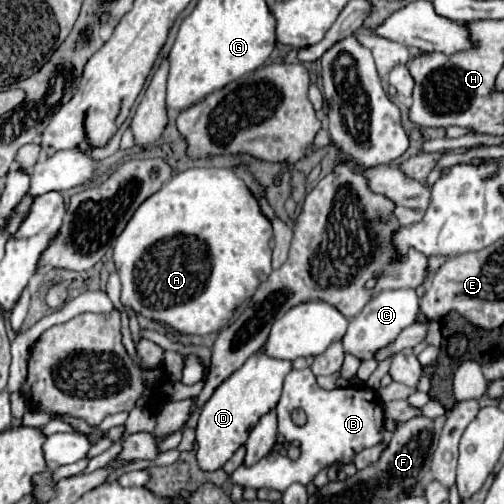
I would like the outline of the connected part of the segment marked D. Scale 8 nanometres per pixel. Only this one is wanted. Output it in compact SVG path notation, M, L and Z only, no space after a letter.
M258 350L252 354L242 368L238 368L234 374L230 374L212 394L212 398L204 404L202 414L198 418L196 428L196 456L202 470L218 470L226 464L226 460L248 440L250 428L270 412L282 392L284 376L292 370L290 360L276 360L264 354L264 350Z

